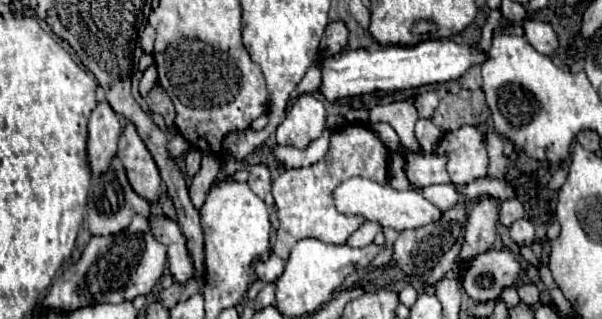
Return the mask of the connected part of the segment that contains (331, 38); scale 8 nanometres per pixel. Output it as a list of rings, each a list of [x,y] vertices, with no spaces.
[[[332,20],[320,40],[320,54],[322,56],[336,56],[348,46],[350,30],[342,20]]]

